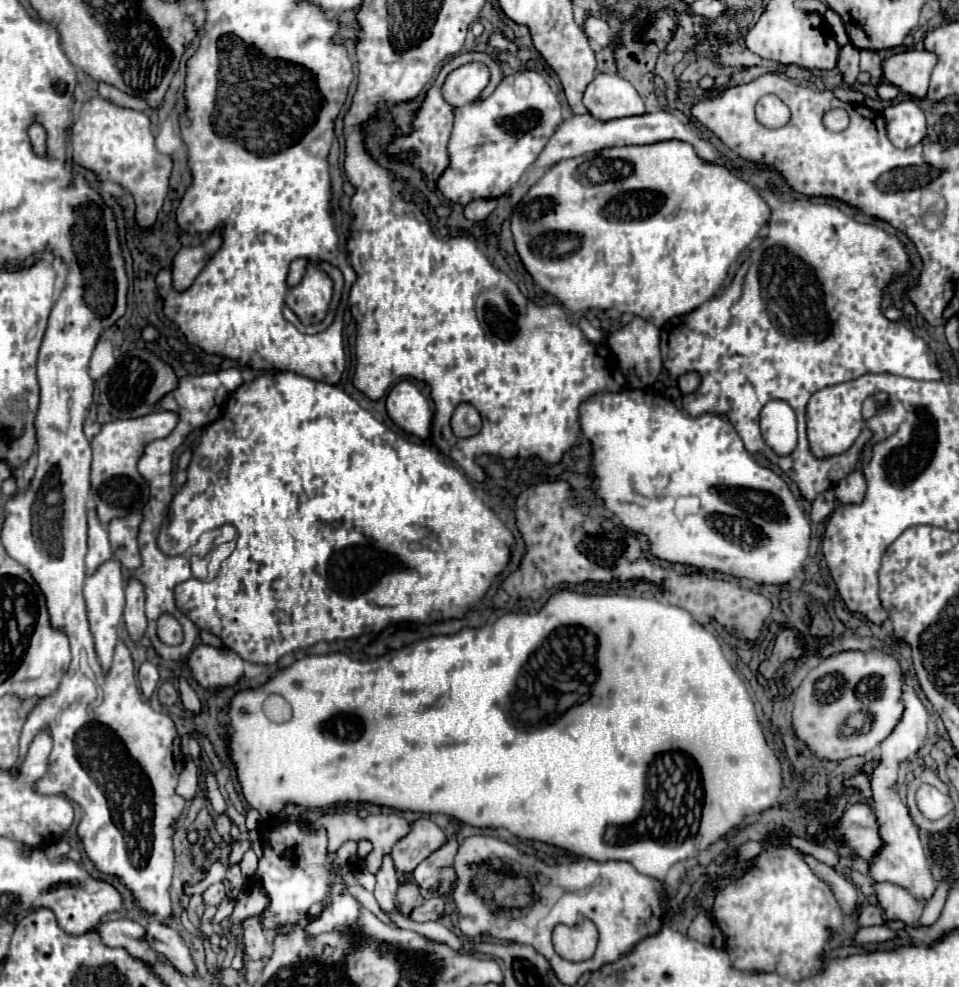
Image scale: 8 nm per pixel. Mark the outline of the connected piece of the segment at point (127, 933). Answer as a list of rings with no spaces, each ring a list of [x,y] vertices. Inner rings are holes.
[[[130,919],[102,921],[100,925],[96,925],[96,931],[102,935],[102,941],[110,947],[124,947],[130,955],[146,963],[158,961],[158,953],[150,947],[146,939],[146,929]]]

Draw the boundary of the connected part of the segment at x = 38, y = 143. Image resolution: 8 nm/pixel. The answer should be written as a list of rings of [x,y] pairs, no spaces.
[[[34,125],[30,127],[30,139],[32,139],[32,145],[38,153],[44,153],[44,143],[46,143],[46,133],[40,125]]]

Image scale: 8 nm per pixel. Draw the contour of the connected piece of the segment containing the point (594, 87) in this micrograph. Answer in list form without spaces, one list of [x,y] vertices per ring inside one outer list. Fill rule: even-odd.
[[[606,73],[592,79],[584,93],[584,105],[596,119],[602,121],[646,113],[644,101],[636,89],[626,79]]]

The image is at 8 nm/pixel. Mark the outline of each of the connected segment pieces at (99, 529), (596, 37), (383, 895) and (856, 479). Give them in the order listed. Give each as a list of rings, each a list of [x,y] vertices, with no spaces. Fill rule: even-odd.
[[[88,509],[88,555],[86,555],[88,573],[94,573],[96,567],[110,557],[112,557],[112,547],[108,541],[108,531],[100,525],[96,509]]]
[[[588,17],[584,23],[584,33],[588,35],[588,39],[596,41],[598,45],[610,45],[616,39],[616,33],[608,27],[608,23],[604,19],[598,17]]]
[[[386,857],[384,863],[382,863],[382,869],[378,871],[376,875],[376,887],[374,887],[374,897],[380,907],[393,913],[400,913],[398,907],[396,907],[396,871],[394,871],[394,865],[392,865],[392,859]]]
[[[860,471],[850,473],[848,477],[844,477],[836,487],[834,487],[834,495],[842,505],[858,505],[862,503],[864,495],[866,495],[866,481],[864,475]]]

